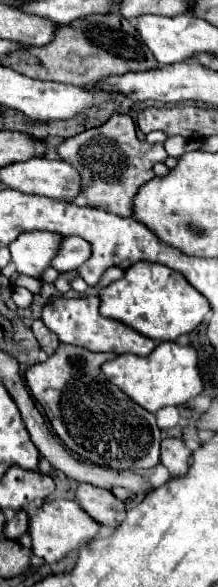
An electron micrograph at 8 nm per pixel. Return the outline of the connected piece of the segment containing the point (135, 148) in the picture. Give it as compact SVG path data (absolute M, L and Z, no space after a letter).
M113 114L107 124L65 140L59 146L59 154L65 162L75 166L83 178L81 194L75 198L75 204L101 208L117 216L133 216L133 196L155 176L153 164L167 158L163 144L137 140L135 122L127 114Z

